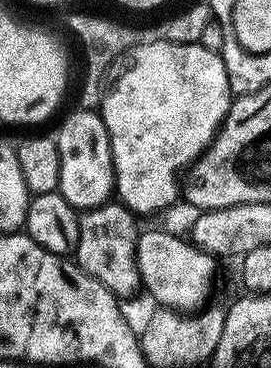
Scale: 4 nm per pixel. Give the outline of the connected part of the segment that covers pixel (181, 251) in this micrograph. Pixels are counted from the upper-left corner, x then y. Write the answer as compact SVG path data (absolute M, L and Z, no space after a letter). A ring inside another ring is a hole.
M144 230L139 236L135 260L139 265L139 277L146 294L154 298L160 308L195 313L208 302L207 294L215 279L217 259L186 238L183 239L178 239L171 231Z

